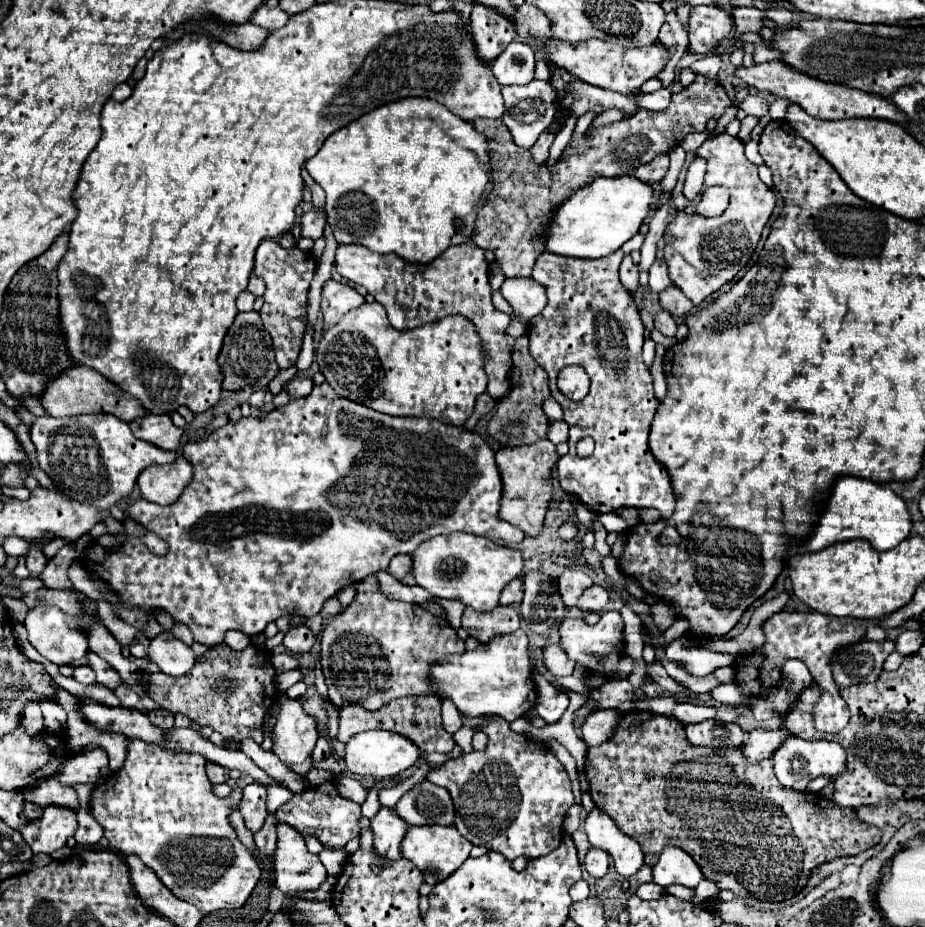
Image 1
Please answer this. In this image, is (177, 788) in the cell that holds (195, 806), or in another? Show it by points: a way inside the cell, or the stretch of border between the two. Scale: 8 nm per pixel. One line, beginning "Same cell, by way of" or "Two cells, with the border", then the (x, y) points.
Same cell, by way of (188, 796)

